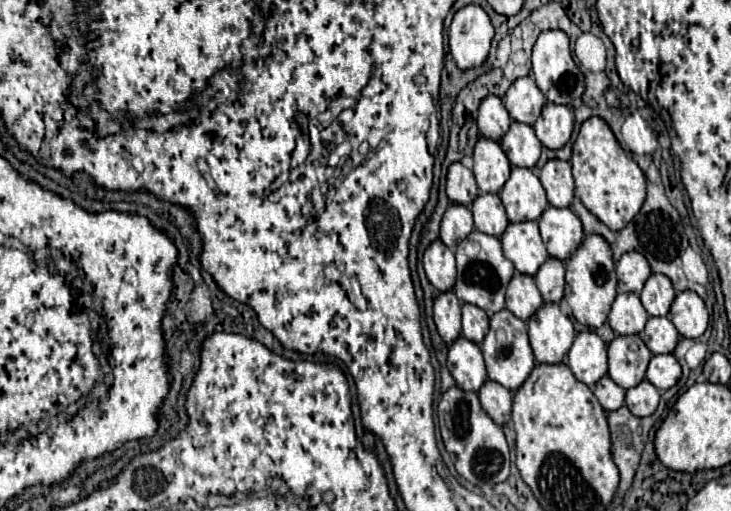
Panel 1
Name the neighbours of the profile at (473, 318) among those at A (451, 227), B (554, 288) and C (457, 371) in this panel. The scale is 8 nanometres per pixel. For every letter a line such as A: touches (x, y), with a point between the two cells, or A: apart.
A: apart
B: apart
C: touches (470, 339)

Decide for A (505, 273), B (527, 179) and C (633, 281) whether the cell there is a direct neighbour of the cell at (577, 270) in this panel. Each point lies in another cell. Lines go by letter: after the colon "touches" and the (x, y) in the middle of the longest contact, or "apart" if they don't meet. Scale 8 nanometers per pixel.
A: apart
B: apart
C: touches (616, 276)

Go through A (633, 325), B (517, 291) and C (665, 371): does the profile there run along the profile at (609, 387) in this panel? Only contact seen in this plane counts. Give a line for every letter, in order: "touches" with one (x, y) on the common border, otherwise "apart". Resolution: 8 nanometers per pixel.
A: apart
B: apart
C: apart

